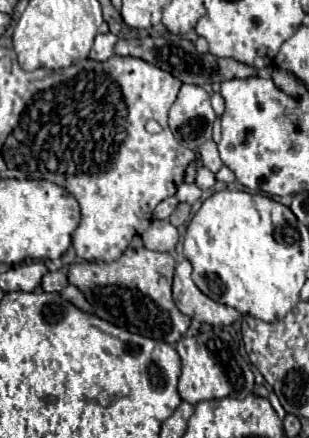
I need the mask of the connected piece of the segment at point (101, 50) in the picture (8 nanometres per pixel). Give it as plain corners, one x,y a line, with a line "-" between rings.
98,34
96,36
96,40
94,40
94,46
92,46
92,50
90,50
90,56
88,58
92,58
92,60
98,60
98,62
104,62
104,60
108,60
114,52
114,44
116,44
116,36
114,34

